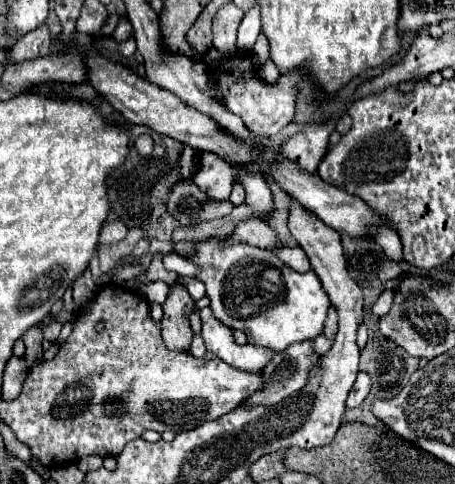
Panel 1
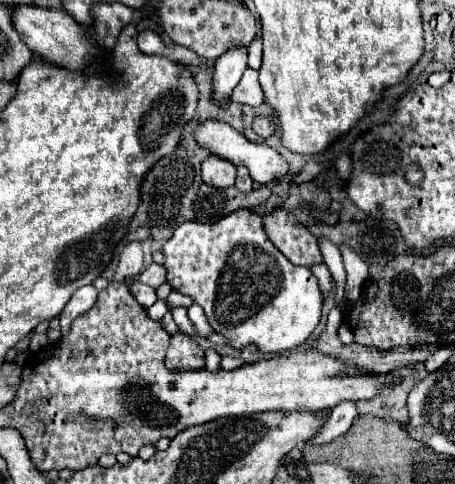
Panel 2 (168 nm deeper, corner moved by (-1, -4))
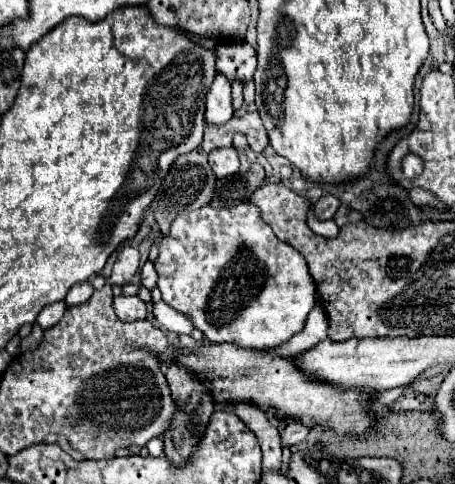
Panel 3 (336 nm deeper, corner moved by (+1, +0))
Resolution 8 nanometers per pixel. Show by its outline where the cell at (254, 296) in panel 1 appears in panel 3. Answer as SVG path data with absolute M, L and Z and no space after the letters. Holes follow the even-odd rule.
M244 202L232 208L210 208L180 214L170 234L158 244L160 254L154 262L162 300L182 314L188 314L194 328L202 330L212 344L236 344L242 348L272 348L298 334L316 306L316 284L308 274L306 260L292 246L278 240L272 228L262 220L258 206Z

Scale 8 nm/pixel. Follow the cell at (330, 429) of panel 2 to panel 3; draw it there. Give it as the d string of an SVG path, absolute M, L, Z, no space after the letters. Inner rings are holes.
M290 422L290 424L286 426L286 430L282 432L282 444L284 444L284 446L300 444L300 442L306 440L306 436L308 436L310 430L312 430L312 428L306 428L306 426L300 424L300 422Z

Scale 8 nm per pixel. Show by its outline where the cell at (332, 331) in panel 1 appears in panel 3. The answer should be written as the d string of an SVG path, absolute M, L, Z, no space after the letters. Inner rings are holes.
M310 208L310 212L308 212L308 226L310 226L316 234L322 234L322 236L326 236L326 238L336 238L336 234L338 234L336 222L334 222L334 220L326 220L326 222L316 220L312 208Z

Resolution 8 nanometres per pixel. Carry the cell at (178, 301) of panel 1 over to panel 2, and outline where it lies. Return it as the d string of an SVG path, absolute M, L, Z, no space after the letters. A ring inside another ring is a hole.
M174 334L166 352L166 368L172 372L204 370L204 350L198 340L184 334Z

